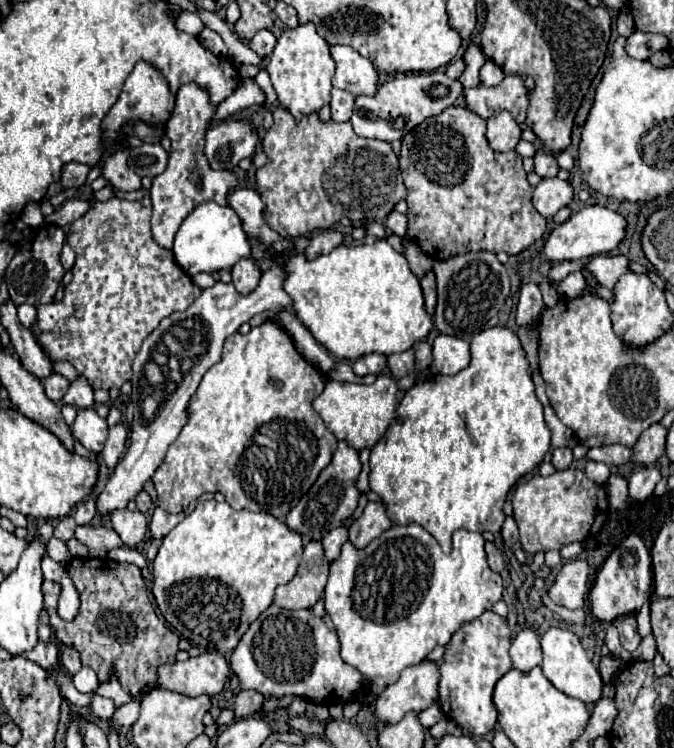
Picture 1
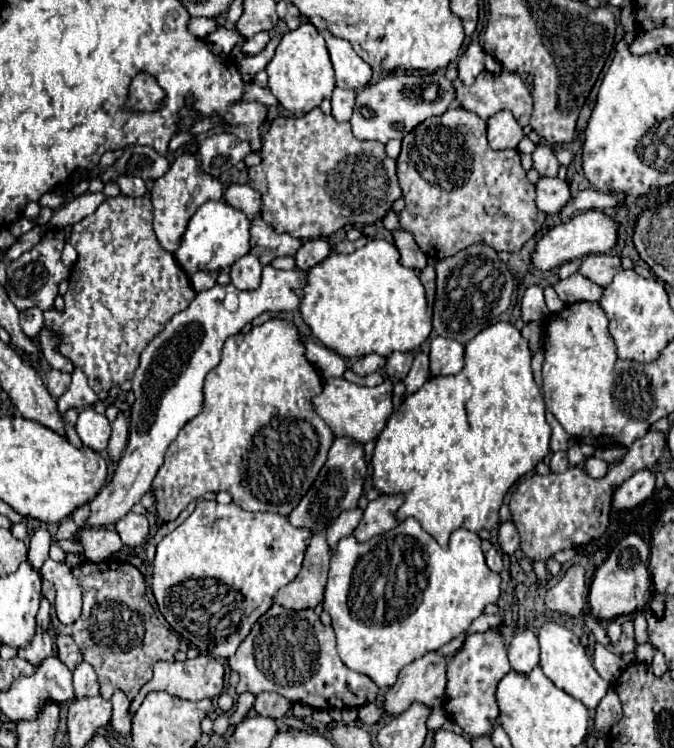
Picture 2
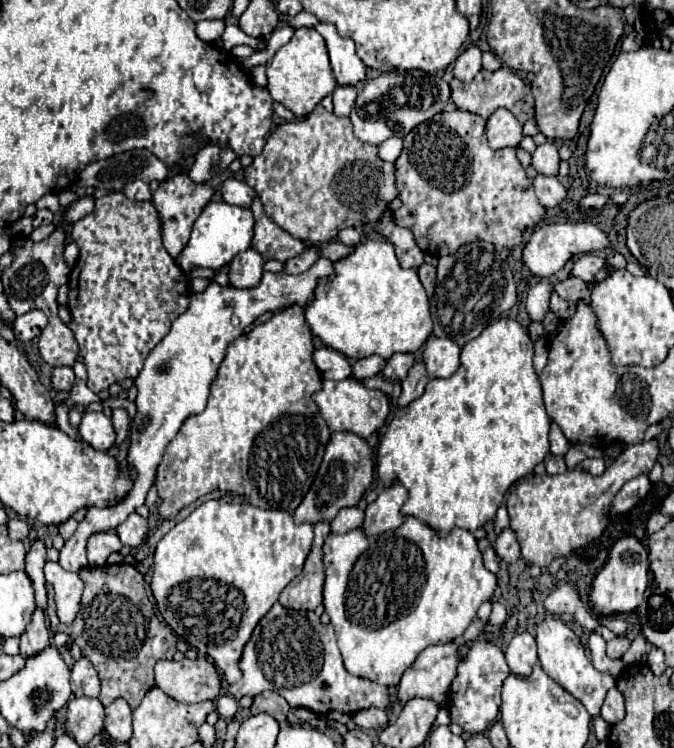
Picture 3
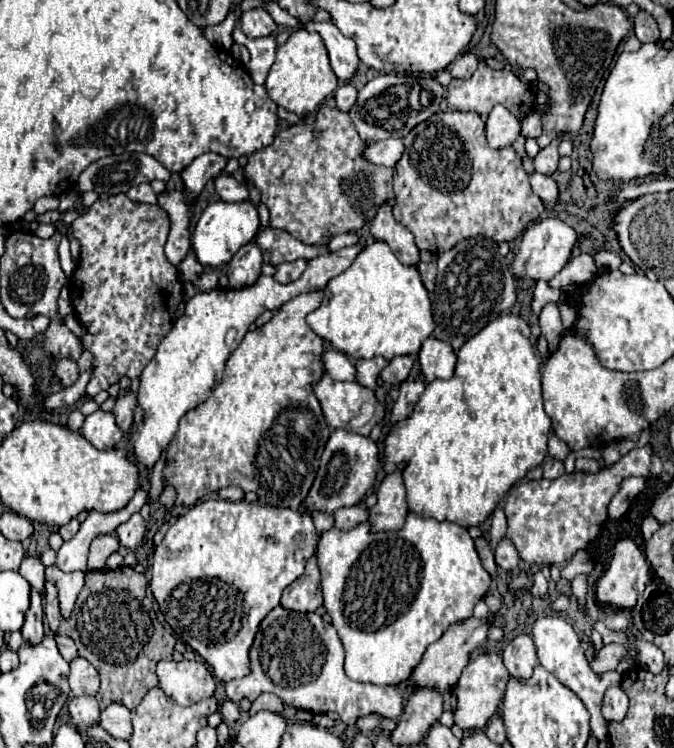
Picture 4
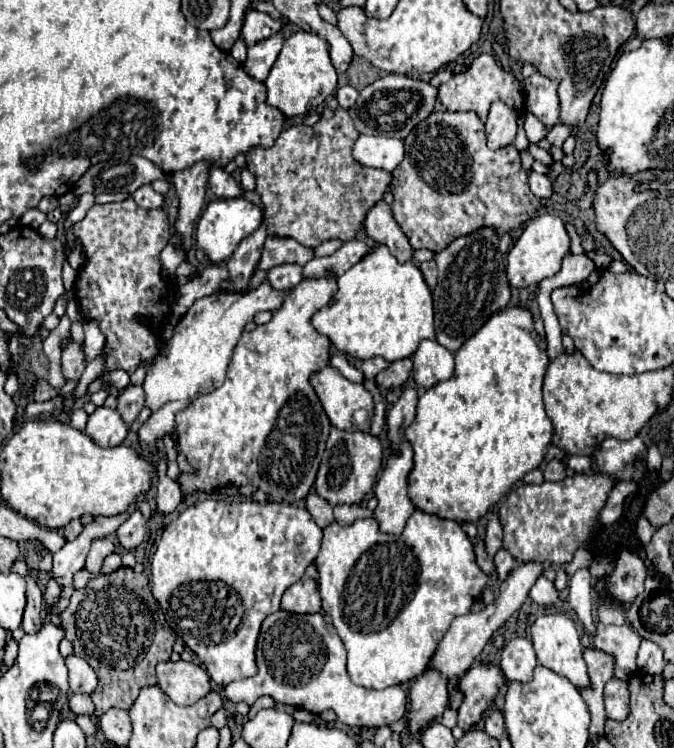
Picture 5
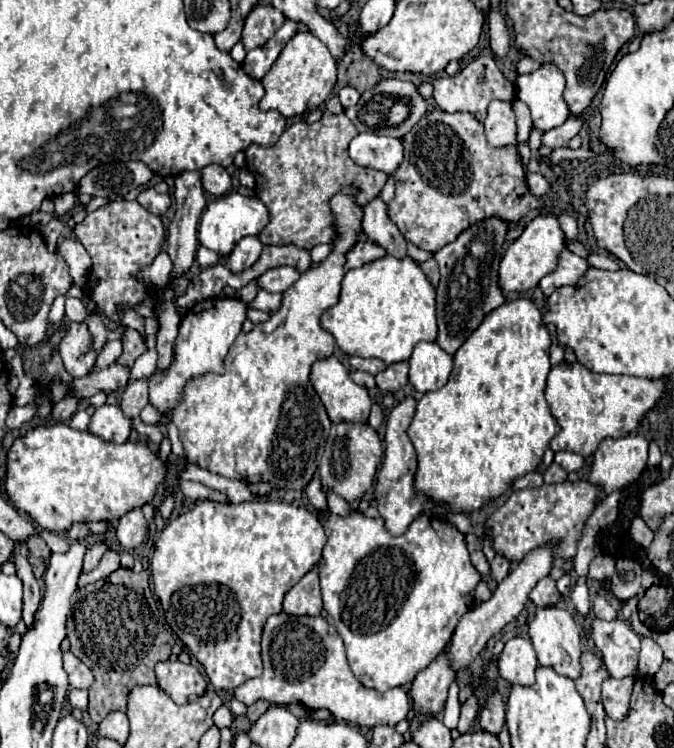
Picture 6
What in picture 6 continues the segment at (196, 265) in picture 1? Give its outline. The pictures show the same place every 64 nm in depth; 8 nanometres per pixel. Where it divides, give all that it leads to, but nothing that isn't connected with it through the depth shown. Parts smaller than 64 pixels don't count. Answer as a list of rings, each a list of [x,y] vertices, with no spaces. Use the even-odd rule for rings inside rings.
[[[230,192],[206,206],[200,218],[200,226],[198,226],[198,242],[200,246],[206,246],[208,250],[218,252],[226,258],[240,238],[260,234],[266,224],[268,224],[268,210],[260,202],[260,198],[248,198],[238,192]]]

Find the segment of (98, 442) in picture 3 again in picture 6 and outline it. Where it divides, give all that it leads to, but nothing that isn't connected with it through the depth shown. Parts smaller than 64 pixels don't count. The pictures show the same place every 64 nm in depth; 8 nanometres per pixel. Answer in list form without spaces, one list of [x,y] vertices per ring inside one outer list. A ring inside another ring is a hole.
[[[100,406],[90,418],[88,432],[114,444],[122,444],[128,440],[132,430],[132,422],[122,414],[120,406]]]

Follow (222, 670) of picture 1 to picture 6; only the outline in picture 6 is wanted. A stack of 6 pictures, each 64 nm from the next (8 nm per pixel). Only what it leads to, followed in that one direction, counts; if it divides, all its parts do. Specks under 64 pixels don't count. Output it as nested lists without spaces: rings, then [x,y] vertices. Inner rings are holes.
[[[158,662],[156,664],[158,686],[176,702],[190,704],[206,692],[206,678],[192,664],[184,662]]]

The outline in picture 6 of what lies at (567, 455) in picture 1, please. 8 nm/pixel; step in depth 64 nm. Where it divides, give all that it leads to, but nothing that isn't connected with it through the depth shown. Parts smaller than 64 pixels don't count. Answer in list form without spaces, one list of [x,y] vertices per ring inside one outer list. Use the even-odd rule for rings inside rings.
[[[552,462],[552,464],[544,470],[544,482],[546,482],[546,484],[566,482],[566,476],[568,476],[568,472],[566,472],[562,466],[558,466],[556,462]]]

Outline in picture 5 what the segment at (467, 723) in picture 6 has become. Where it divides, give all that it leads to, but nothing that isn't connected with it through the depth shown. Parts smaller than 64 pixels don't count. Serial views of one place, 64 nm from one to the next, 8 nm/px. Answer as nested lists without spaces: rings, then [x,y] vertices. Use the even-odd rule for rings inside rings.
[[[478,664],[472,666],[458,682],[458,688],[464,696],[458,708],[458,726],[466,732],[474,724],[484,720],[484,712],[488,712],[498,696],[500,686],[506,682],[504,672],[498,664]]]

